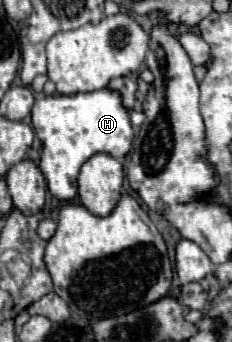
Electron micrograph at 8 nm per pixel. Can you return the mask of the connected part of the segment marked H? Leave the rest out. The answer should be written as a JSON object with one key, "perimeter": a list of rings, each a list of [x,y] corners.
{"perimeter":[[[97,90],[85,94],[53,94],[41,100],[35,100],[33,110],[33,128],[43,144],[43,154],[39,160],[39,170],[47,180],[49,192],[63,202],[69,202],[77,196],[77,174],[79,168],[97,152],[123,158],[131,150],[133,128],[129,122],[129,110],[121,102],[121,94],[113,90]]]}

